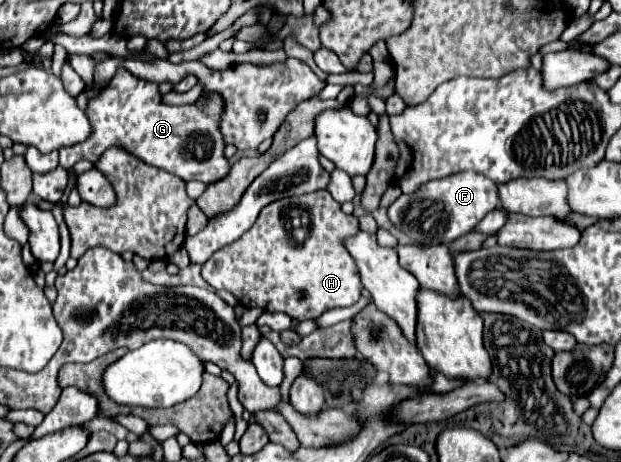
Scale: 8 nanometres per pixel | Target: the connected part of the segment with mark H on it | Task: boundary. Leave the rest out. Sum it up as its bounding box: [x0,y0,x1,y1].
[203,191,363,321]

